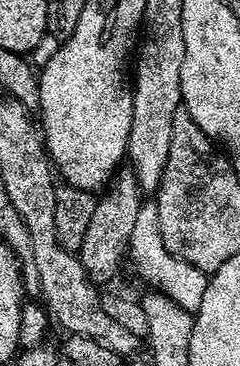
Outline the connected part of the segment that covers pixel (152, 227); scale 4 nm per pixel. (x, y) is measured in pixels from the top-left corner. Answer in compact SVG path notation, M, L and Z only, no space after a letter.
M148 198L143 201L140 213L136 216L136 226L133 227L128 254L143 280L150 284L148 286L153 291L165 294L182 309L192 314L198 312L204 300L209 275L190 262L184 262L183 259L168 253L160 233L159 208L155 199Z

